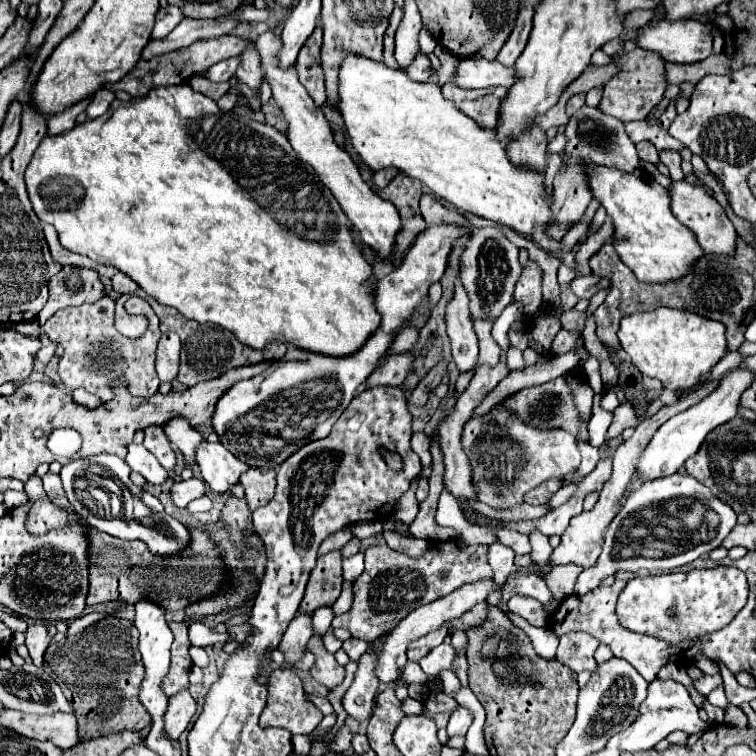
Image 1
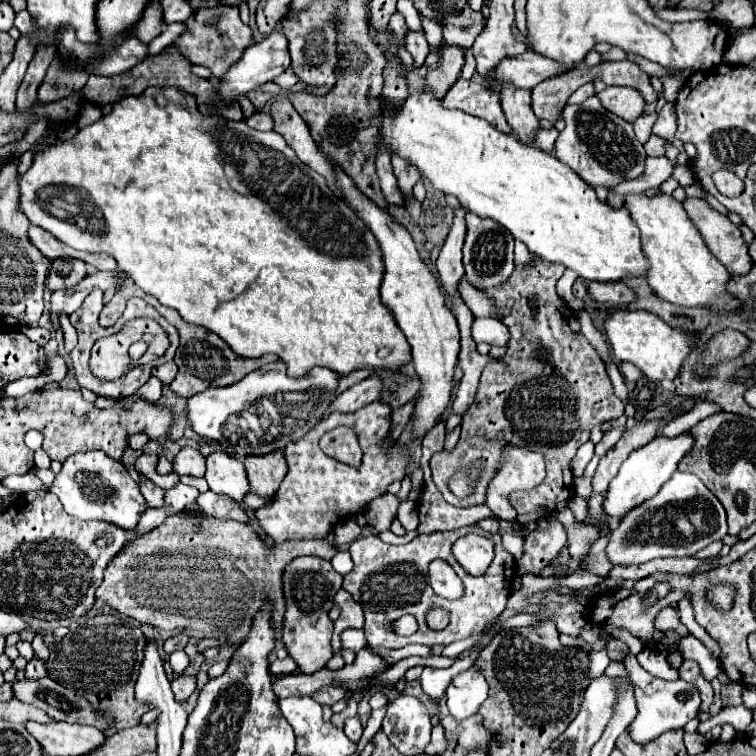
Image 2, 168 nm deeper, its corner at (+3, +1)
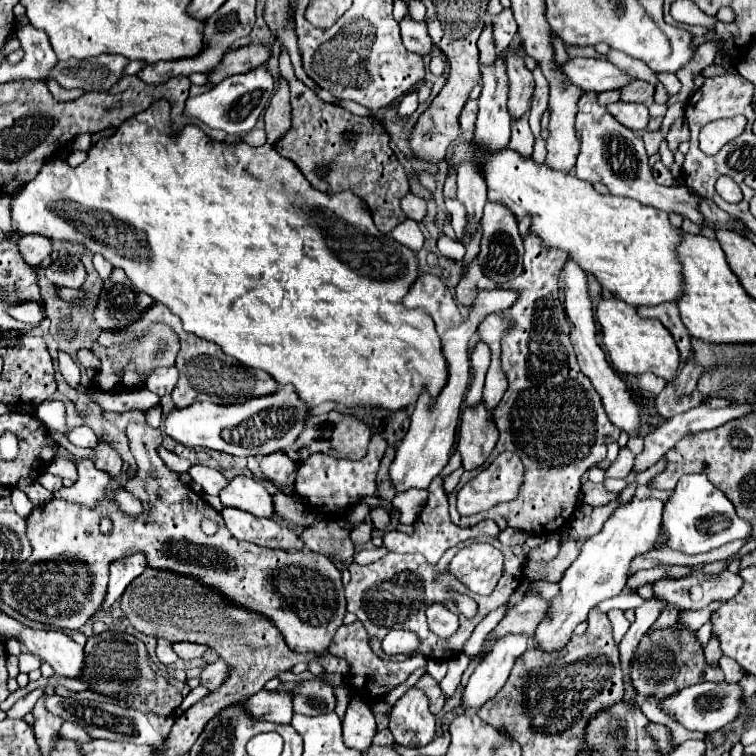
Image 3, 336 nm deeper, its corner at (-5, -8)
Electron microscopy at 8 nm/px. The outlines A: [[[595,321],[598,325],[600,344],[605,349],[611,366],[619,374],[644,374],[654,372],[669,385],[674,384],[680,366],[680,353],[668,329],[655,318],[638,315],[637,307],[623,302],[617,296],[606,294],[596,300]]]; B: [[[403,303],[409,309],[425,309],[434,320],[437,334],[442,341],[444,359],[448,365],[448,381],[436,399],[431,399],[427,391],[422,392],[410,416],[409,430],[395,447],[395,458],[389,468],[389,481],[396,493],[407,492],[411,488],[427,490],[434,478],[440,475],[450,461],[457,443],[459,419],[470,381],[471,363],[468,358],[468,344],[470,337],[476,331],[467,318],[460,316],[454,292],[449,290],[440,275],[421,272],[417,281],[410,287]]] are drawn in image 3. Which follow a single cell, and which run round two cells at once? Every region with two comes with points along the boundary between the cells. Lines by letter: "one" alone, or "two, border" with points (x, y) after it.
A: one
B: one

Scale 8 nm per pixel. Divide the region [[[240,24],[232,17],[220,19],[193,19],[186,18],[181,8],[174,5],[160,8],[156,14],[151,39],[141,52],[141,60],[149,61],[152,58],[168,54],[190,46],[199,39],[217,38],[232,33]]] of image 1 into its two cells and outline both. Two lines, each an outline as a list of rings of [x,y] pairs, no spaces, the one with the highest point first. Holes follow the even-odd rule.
[[[174,5],[165,6],[165,8],[160,8],[156,14],[155,24],[152,30],[151,38],[160,39],[164,38],[174,30],[177,25],[180,25],[185,19],[185,15],[182,14],[181,8]]]
[[[232,17],[220,19],[185,18],[180,22],[180,25],[177,25],[164,38],[151,38],[141,52],[141,60],[149,61],[157,56],[168,54],[172,50],[190,46],[192,42],[199,39],[217,38],[227,35],[232,33],[238,24],[240,24],[240,21]]]

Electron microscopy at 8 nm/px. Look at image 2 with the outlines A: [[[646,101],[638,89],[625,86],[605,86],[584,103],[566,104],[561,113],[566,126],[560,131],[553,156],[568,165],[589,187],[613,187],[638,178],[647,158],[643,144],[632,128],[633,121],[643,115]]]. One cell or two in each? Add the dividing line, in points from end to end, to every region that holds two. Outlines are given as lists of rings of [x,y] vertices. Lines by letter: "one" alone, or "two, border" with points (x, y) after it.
A: two, border (595, 93), (598, 100), (608, 110), (631, 124)

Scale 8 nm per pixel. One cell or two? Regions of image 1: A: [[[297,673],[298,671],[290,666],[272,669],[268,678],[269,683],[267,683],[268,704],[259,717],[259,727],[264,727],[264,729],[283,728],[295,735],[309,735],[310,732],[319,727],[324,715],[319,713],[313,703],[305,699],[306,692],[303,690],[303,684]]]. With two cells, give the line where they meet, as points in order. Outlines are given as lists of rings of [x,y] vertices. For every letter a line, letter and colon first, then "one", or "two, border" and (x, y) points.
A: one

